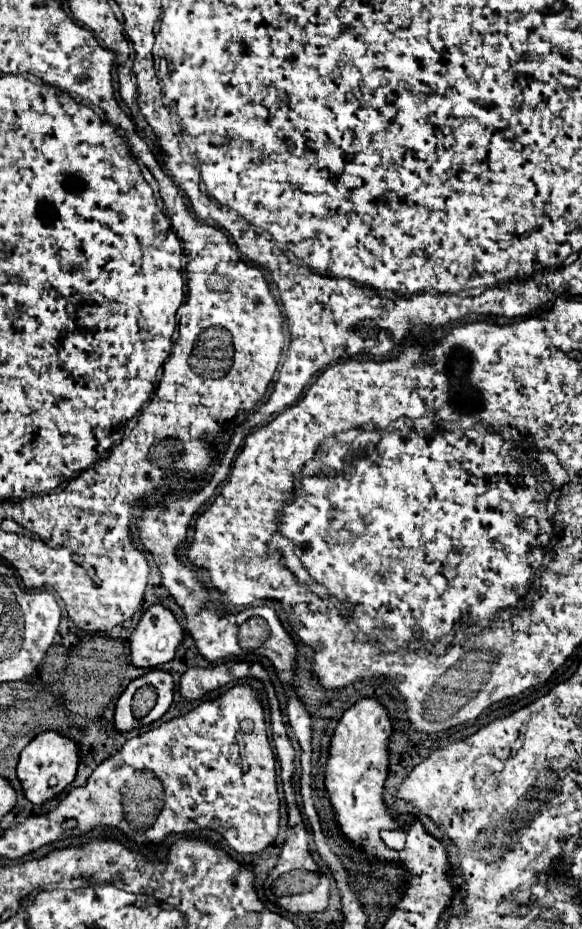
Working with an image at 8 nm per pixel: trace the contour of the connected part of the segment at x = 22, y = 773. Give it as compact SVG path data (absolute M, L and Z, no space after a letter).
M44 732L40 736L36 736L20 754L18 766L16 766L16 776L22 784L24 796L34 804L34 806L42 806L44 802L56 798L62 794L62 790L74 780L76 776L76 768L78 768L78 746L56 734L56 732Z

